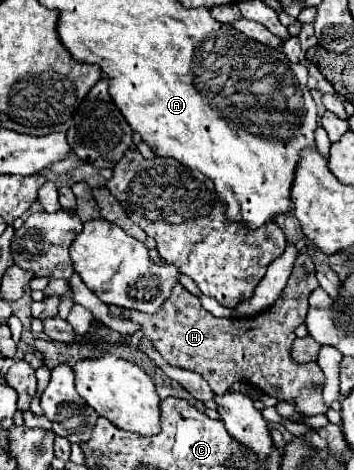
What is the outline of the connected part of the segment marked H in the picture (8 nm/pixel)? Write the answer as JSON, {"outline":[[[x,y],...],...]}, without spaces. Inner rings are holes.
{"outline":[[[300,254],[294,262],[294,270],[282,296],[272,308],[254,316],[216,318],[204,310],[196,298],[190,298],[190,292],[180,282],[172,288],[170,298],[156,314],[124,310],[122,306],[114,304],[110,304],[108,310],[112,318],[140,324],[144,338],[154,344],[154,348],[170,366],[198,372],[210,384],[214,394],[224,394],[234,382],[246,382],[278,400],[296,400],[302,414],[314,416],[326,412],[322,402],[322,370],[316,360],[300,364],[290,356],[292,344],[296,340],[294,330],[306,320],[308,296],[314,288],[318,288],[314,262],[310,256]]]}

